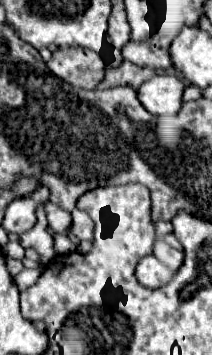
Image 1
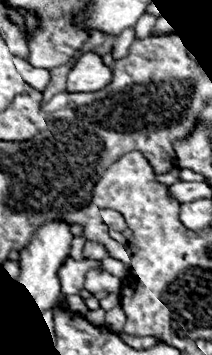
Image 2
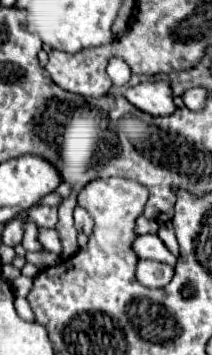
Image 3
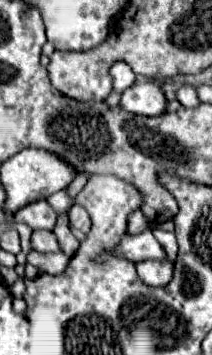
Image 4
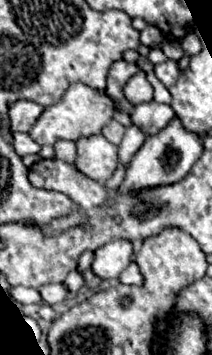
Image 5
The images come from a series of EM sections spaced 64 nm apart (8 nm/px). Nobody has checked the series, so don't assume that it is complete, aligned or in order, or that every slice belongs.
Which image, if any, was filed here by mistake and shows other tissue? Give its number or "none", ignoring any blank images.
none

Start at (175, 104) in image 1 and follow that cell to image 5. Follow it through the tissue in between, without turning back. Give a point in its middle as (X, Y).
(110, 258)

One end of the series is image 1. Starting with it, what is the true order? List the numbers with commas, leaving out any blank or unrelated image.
1, 2, 3, 4, 5

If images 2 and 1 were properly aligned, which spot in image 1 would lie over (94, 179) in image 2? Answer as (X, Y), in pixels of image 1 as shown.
(95, 181)

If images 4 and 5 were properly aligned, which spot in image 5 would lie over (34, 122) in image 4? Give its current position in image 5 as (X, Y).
(195, 197)

